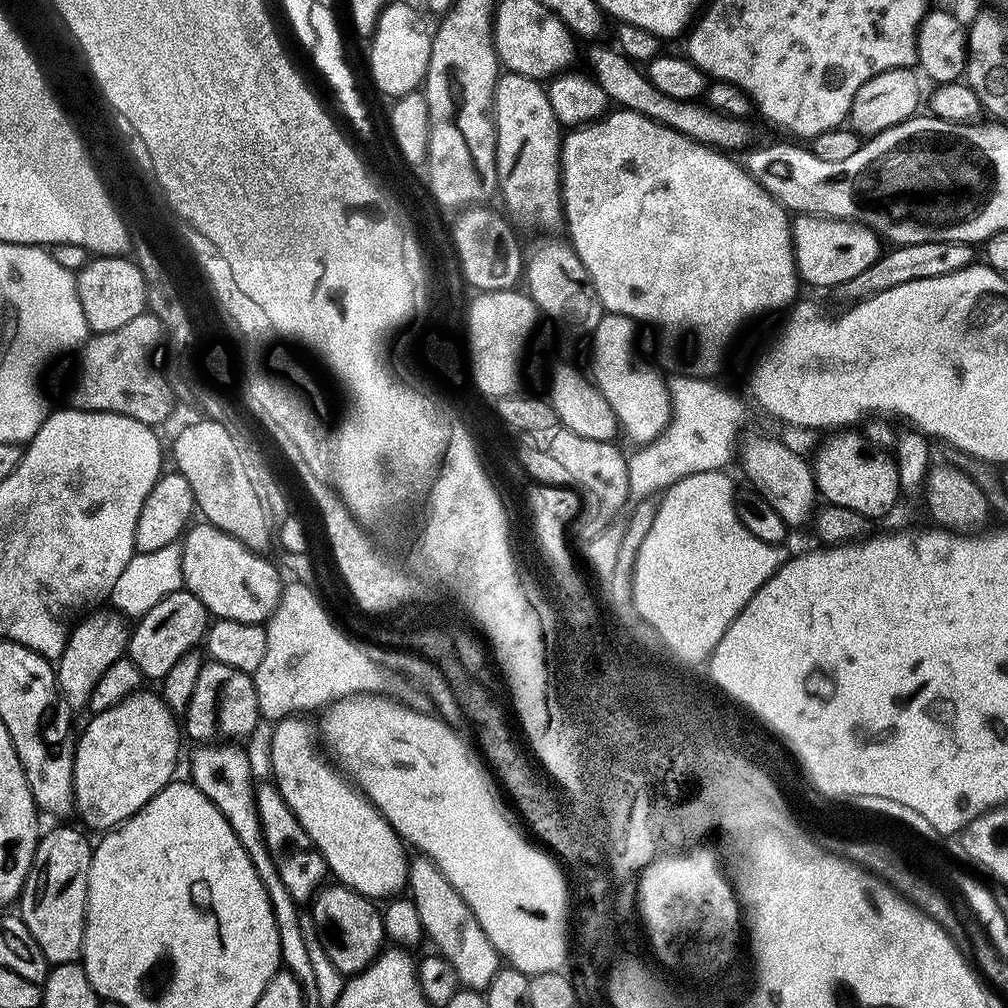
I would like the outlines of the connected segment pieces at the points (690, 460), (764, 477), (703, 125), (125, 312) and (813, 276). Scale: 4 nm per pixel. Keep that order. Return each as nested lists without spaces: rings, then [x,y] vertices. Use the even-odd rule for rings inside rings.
[[[683,374],[667,377],[672,416],[663,434],[639,449],[640,456],[627,457],[629,497],[633,501],[655,497],[690,474],[719,472],[727,469],[731,460],[733,463],[738,450],[736,439],[748,420],[749,405],[716,382],[712,378]]]
[[[752,440],[748,445],[741,447],[738,452],[738,464],[744,467],[746,475],[752,479],[751,487],[766,502],[770,502],[770,506],[774,506],[774,510],[778,510],[778,514],[784,519],[784,523],[789,529],[796,530],[804,523],[813,519],[814,513],[817,511],[818,493],[816,491],[816,475],[812,472],[812,464],[804,461],[798,453],[792,448],[787,448],[780,440]]]
[[[592,42],[585,47],[587,48],[586,60],[592,68],[590,69],[592,76],[596,79],[596,82],[601,86],[602,90],[604,90],[611,103],[627,111],[641,113],[643,116],[650,117],[650,119],[658,121],[659,124],[674,129],[674,131],[682,133],[684,136],[698,141],[700,144],[705,144],[717,150],[724,152],[735,152],[734,150],[738,150],[738,152],[740,152],[751,143],[751,141],[749,141],[751,123],[748,120],[730,118],[697,101],[685,101],[667,97],[666,94],[663,94],[662,91],[658,90],[657,87],[654,87],[653,84],[649,82],[647,75],[642,73],[641,69],[633,61],[629,60],[627,56],[622,55],[611,45],[608,47],[600,43],[601,42]]]
[[[124,254],[97,255],[75,273],[78,298],[93,333],[118,330],[147,309],[146,282],[135,259]]]
[[[799,213],[792,220],[792,245],[795,248],[796,270],[799,279],[818,288],[838,288],[855,274],[862,274],[882,254],[881,239],[876,232],[856,221]]]

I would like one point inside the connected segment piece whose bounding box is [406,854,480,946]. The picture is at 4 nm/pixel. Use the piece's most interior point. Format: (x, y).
(445, 918)

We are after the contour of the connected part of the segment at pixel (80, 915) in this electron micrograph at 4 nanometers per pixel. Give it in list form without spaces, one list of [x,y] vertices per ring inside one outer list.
[[[79,827],[76,828],[52,828],[49,832],[47,829],[41,835],[18,901],[21,922],[26,930],[30,930],[34,942],[38,942],[42,954],[52,966],[79,961],[84,951],[84,923],[88,917],[88,867],[94,844],[83,836],[85,833]]]

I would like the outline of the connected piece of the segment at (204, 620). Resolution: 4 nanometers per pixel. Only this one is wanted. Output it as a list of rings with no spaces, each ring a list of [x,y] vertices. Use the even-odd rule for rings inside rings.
[[[185,588],[166,594],[166,598],[155,601],[149,608],[152,609],[131,629],[126,656],[142,674],[148,674],[151,668],[168,672],[195,644],[197,647],[203,641],[210,615],[203,602]]]

